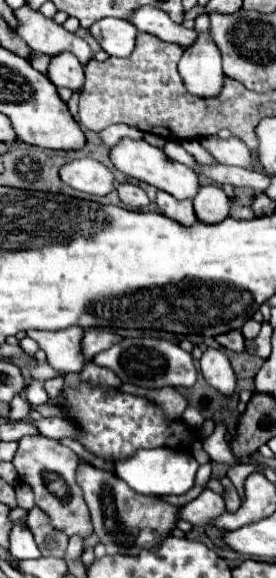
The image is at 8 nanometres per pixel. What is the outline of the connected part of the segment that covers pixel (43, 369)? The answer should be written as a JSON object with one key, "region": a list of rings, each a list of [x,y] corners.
{"region":[[[46,362],[37,363],[31,370],[31,376],[39,381],[45,381],[59,375],[65,376],[65,373],[54,370]]]}

